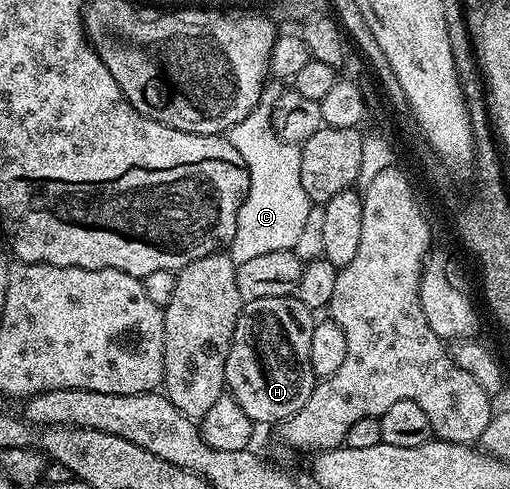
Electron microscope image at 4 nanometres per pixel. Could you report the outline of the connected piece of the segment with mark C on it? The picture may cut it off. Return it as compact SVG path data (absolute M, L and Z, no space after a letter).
M265 83L254 110L226 133L226 139L242 154L244 165L248 167L248 193L238 210L236 233L230 245L230 255L236 265L262 254L295 249L308 228L308 215L314 211L306 190L302 190L300 148L278 138L272 128L272 107L278 102L281 91L279 83Z

